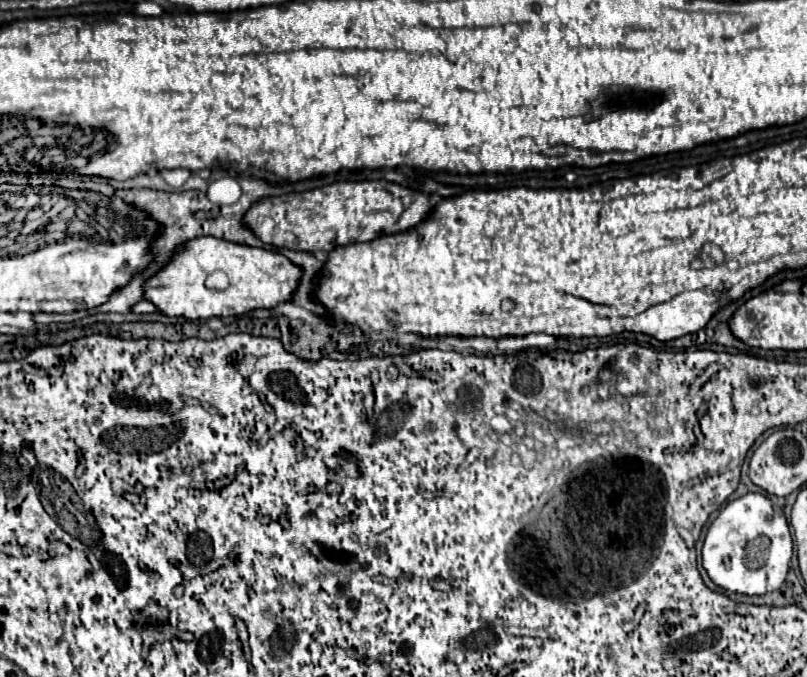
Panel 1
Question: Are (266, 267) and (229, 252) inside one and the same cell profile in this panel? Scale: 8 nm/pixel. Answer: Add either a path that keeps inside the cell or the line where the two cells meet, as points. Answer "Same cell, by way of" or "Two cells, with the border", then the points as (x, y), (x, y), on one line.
Same cell, by way of (253, 259), (247, 254)

